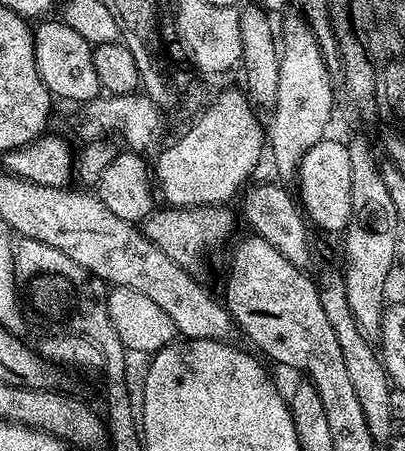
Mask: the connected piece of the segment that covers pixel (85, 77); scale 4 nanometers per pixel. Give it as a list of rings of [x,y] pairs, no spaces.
[[[46,19],[42,26],[34,29],[34,50],[36,51],[36,67],[40,79],[48,87],[55,98],[63,97],[66,101],[85,103],[99,96],[102,84],[96,77],[96,66],[92,63],[93,48],[83,35],[74,31],[61,19]]]

